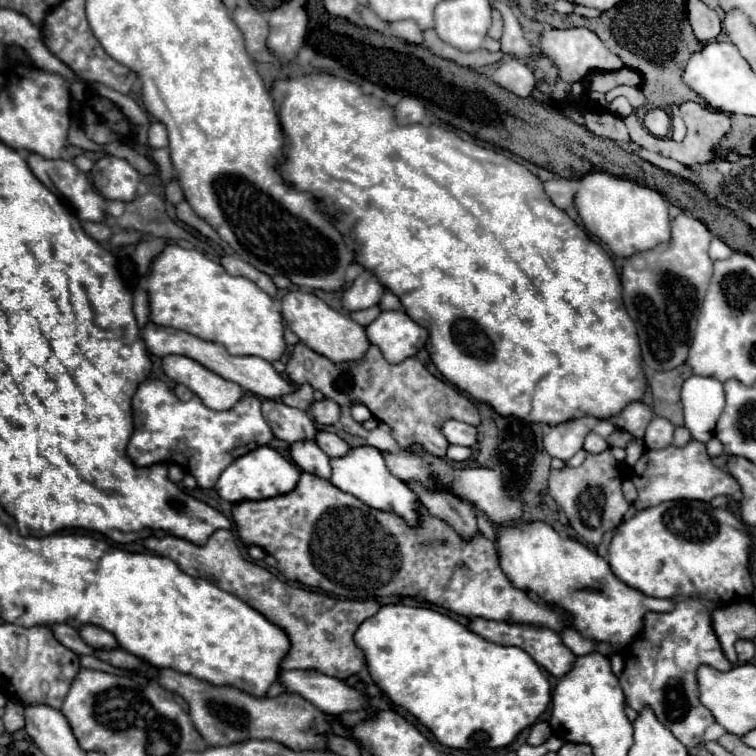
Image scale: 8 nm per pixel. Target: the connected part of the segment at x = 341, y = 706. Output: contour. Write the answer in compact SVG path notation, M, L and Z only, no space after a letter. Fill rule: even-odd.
M281 669L277 679L285 687L285 693L301 695L303 699L307 699L317 709L321 709L323 713L329 713L329 715L339 715L343 711L355 711L355 709L367 707L367 701L363 699L363 695L359 691L355 691L349 685L345 685L341 679L325 677L323 673L317 673L317 671L283 671Z

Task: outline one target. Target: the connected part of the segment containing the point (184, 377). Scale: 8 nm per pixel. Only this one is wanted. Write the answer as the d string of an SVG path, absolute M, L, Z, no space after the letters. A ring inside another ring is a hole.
M167 355L161 359L161 367L169 379L189 387L211 409L231 409L243 395L243 389L237 383L223 379L185 355Z

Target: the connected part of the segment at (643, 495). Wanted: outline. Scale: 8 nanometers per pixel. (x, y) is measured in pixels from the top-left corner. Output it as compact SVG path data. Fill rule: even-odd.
M691 441L683 449L677 449L669 445L669 449L659 451L645 451L637 465L633 467L631 481L637 487L637 499L633 503L635 511L643 511L649 507L655 507L663 501L675 501L675 499L699 499L699 501L711 501L717 495L733 495L741 487L739 483L719 467L711 463L707 457L705 445L699 441Z

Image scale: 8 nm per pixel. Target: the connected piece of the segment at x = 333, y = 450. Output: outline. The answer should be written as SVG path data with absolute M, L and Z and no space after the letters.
M317 431L315 443L329 457L341 457L341 453L347 453L351 449L343 439L339 439L335 433L329 433L329 431Z

